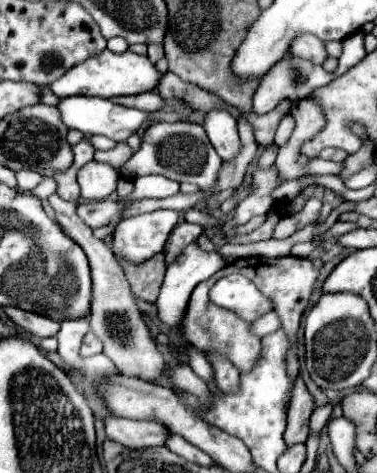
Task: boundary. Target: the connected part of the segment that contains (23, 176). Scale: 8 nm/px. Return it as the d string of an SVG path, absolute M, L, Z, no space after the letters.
M27 170L17 172L19 190L33 190L41 180L43 180L43 174L39 174L39 172L27 172Z

